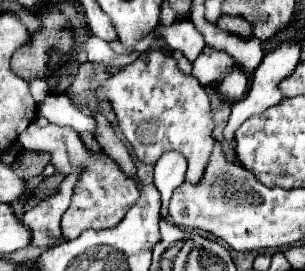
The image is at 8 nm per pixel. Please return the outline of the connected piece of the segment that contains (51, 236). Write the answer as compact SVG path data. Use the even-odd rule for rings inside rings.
M75 172L69 174L57 188L55 194L41 200L37 206L23 214L23 224L31 232L31 246L51 246L61 238L61 216L69 208L73 186L75 186Z

